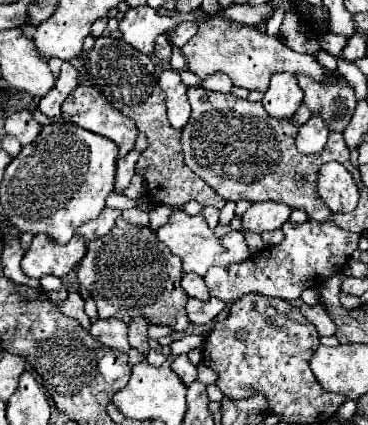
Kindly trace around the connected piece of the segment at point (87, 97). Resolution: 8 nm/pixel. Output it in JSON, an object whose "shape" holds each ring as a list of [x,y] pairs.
{"shape":[[[75,56],[69,60],[71,66],[79,72],[79,86],[65,98],[61,112],[63,112],[63,120],[71,122],[75,126],[81,126],[89,132],[101,134],[105,138],[111,138],[117,146],[119,146],[119,156],[125,156],[133,146],[135,146],[135,138],[137,138],[137,126],[131,118],[123,116],[117,108],[113,108],[93,86],[91,82],[85,78],[85,60],[81,56]]]}

